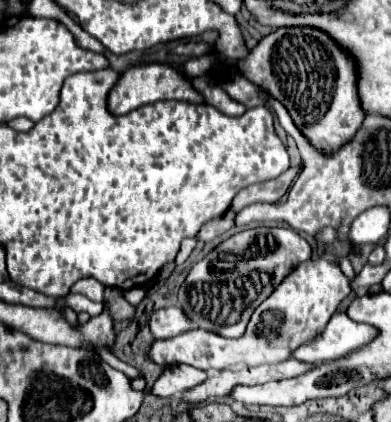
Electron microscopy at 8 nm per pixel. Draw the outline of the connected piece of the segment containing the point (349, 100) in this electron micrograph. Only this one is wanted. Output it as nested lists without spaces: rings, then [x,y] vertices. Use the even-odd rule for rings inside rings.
[[[278,28],[264,36],[244,60],[236,62],[216,54],[202,56],[188,60],[184,64],[184,74],[190,78],[202,76],[218,62],[236,68],[252,84],[268,90],[276,100],[280,100],[304,136],[326,154],[338,150],[344,140],[348,142],[366,118],[360,104],[360,94],[356,90],[360,72],[358,64],[354,64],[354,56],[350,56],[346,48],[340,48],[332,36],[324,34],[318,28]]]

